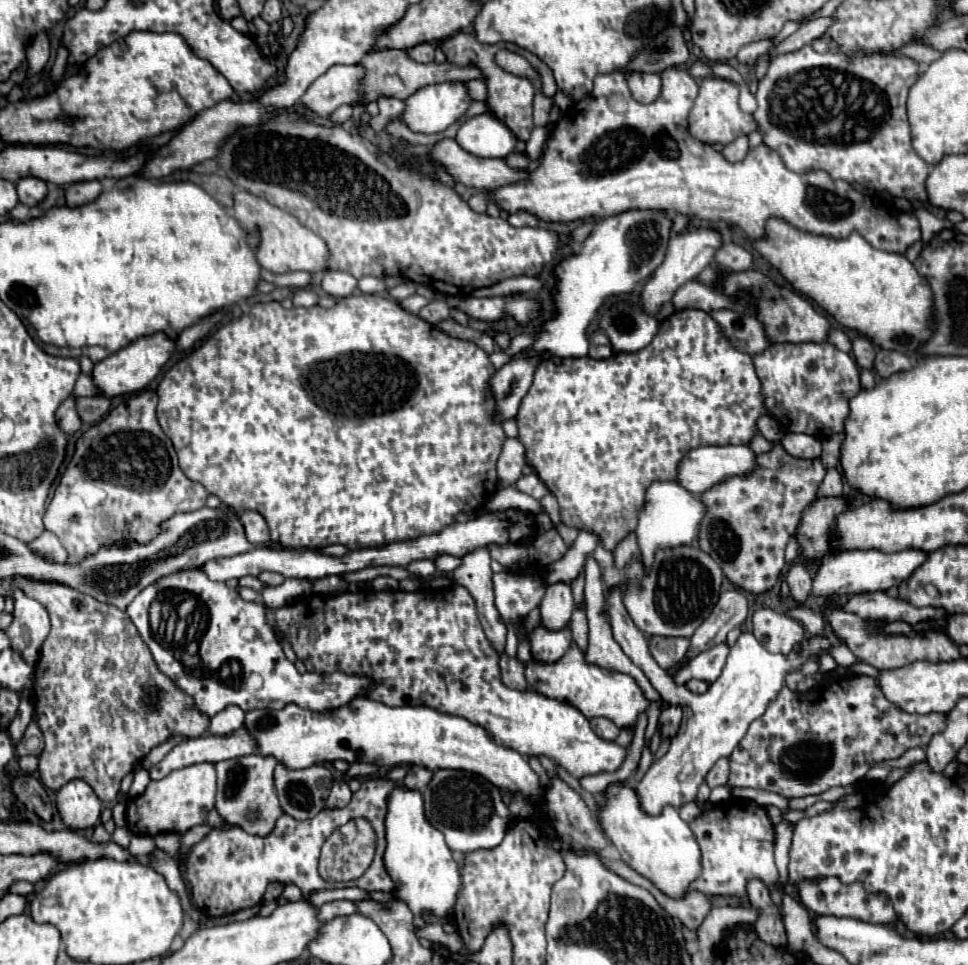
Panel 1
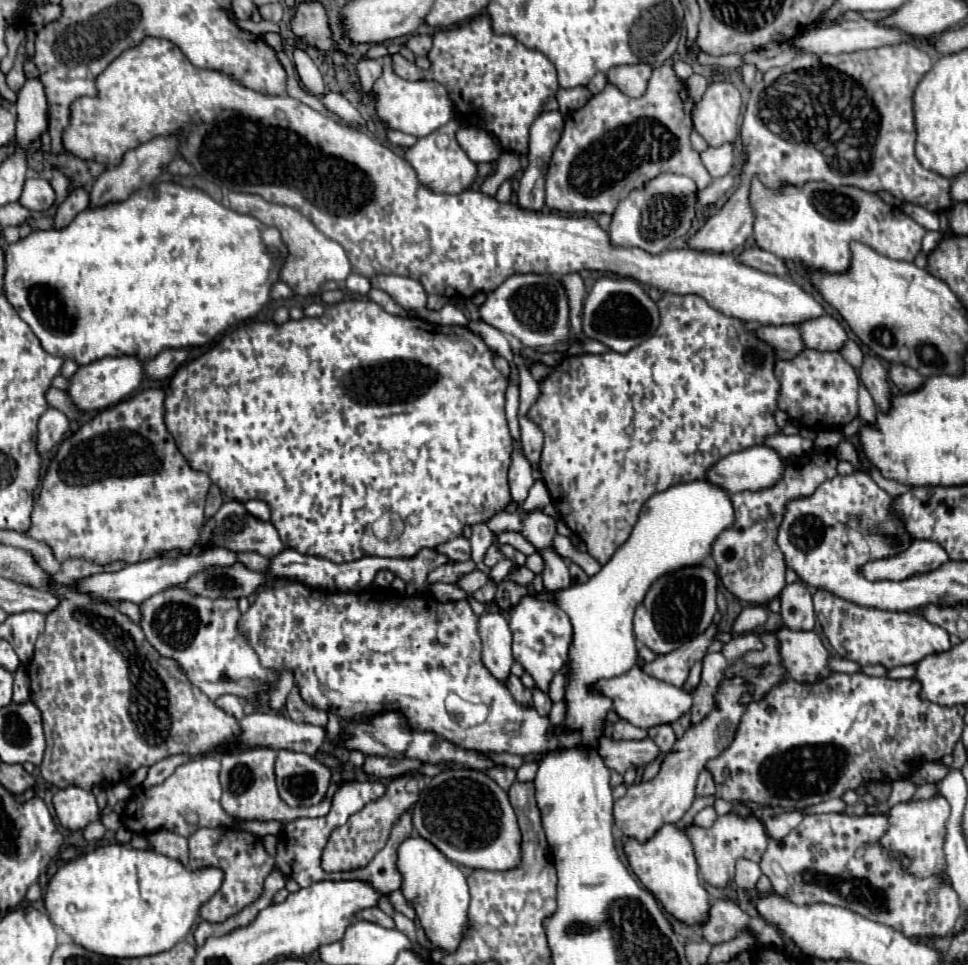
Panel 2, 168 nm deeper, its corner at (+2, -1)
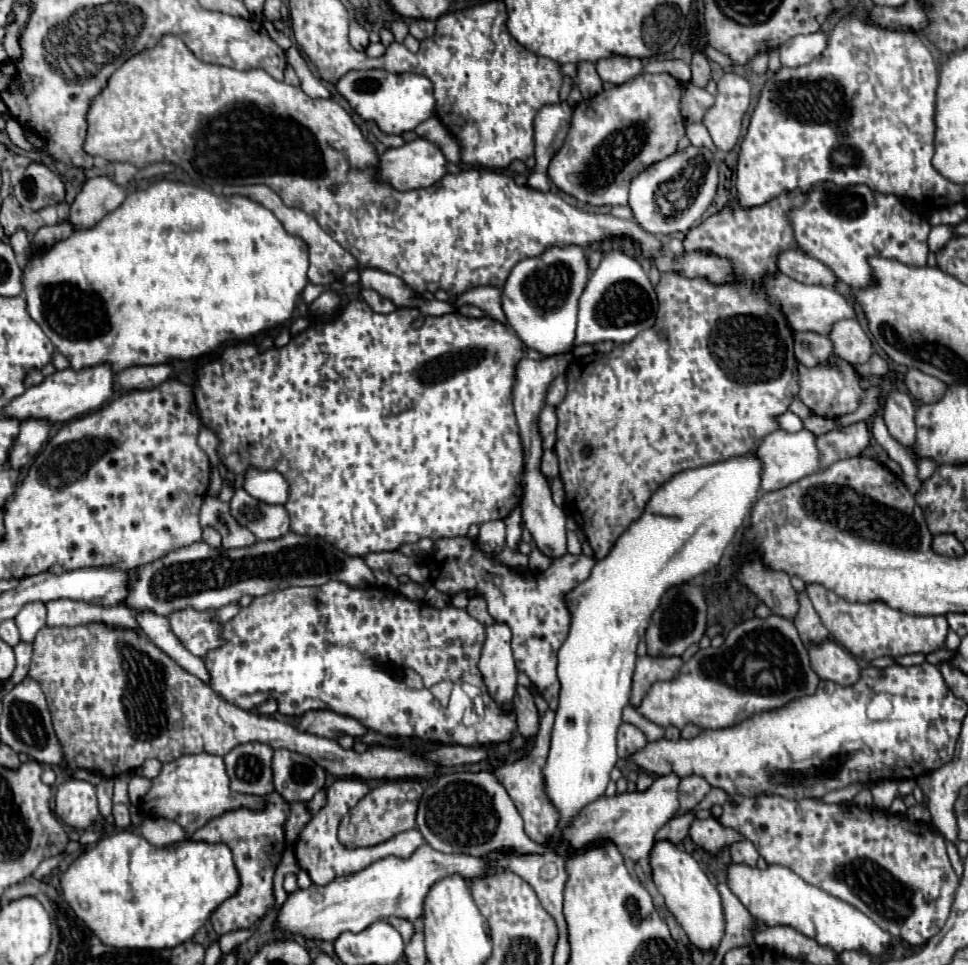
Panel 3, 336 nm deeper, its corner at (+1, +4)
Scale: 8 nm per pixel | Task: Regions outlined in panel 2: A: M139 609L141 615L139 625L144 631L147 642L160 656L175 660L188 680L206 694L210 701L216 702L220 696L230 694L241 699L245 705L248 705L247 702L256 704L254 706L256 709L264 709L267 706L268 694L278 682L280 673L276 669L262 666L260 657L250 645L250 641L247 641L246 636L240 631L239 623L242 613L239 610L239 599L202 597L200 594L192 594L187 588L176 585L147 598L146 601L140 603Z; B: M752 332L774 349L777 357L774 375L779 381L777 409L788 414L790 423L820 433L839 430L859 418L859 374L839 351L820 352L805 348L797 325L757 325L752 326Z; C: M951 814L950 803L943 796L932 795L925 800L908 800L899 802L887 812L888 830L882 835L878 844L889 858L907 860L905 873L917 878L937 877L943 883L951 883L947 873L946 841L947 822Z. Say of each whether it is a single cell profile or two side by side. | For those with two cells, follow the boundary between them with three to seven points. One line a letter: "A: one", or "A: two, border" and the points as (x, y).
A: one
B: two, border (805, 348), (791, 358), (777, 359)
C: one

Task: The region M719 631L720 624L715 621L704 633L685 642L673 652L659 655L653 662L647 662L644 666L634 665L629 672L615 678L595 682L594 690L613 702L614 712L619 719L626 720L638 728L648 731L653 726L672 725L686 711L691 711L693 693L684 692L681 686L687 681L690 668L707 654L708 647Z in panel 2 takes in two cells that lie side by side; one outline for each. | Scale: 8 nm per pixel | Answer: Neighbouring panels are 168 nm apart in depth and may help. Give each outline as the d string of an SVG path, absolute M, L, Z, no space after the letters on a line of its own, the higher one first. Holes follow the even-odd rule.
M715 621L704 633L685 642L680 648L668 654L659 655L653 662L645 663L641 666L643 673L681 688L688 679L690 668L704 658L708 647L719 631L720 624Z
M634 667L625 674L615 678L602 679L593 685L596 692L612 701L614 712L619 719L626 720L638 728L649 730L653 726L670 724L693 707L693 693L684 692L681 688L659 681L643 673L641 667Z

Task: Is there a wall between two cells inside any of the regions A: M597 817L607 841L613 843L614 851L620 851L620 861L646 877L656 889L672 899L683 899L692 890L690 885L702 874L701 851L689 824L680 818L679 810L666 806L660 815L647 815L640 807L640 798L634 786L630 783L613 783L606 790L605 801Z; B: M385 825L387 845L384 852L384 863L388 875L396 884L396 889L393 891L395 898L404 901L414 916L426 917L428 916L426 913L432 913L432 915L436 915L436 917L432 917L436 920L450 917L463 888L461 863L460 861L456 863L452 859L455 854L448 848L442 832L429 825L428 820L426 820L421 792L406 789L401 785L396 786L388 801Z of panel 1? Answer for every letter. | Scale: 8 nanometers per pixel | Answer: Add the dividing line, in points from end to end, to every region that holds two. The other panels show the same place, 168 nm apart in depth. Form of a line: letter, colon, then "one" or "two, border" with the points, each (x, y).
A: one
B: one

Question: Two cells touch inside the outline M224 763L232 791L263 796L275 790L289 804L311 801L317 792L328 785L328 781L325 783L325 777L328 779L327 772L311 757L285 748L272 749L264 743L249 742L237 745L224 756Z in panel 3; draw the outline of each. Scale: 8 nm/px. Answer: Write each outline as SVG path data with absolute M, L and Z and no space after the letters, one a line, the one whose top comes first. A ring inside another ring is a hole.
M249 742L237 745L224 756L230 789L247 795L263 796L274 791L272 747Z
M285 748L273 750L272 774L275 792L289 804L311 801L328 785L323 767L311 757Z

